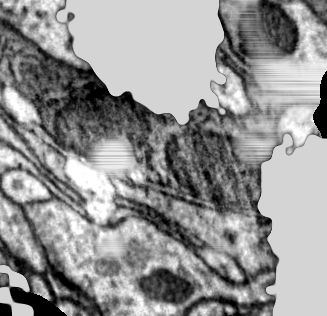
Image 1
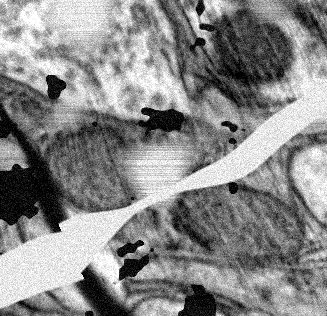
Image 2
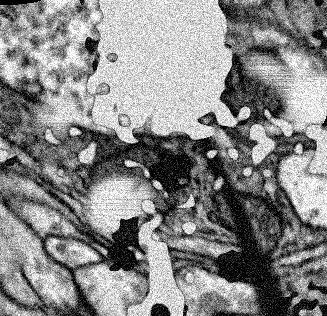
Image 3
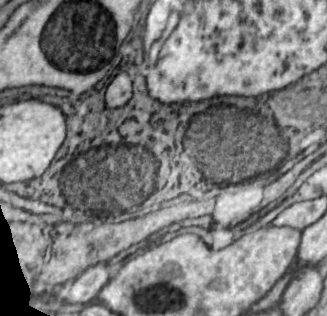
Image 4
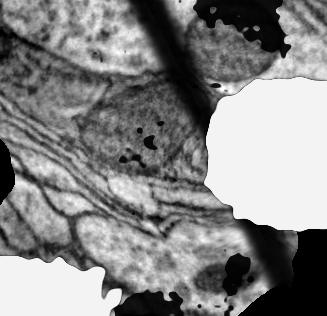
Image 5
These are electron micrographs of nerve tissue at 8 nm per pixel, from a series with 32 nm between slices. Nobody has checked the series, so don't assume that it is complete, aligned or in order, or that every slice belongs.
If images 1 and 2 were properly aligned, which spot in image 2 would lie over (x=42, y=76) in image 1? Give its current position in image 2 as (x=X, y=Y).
(x=36, y=112)

